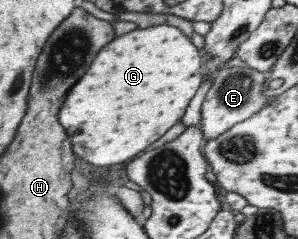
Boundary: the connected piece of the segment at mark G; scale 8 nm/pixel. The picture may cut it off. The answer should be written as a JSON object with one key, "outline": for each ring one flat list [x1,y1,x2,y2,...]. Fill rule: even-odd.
{"outline":[[149,26,131,30,97,52,87,72,69,88,59,110,59,124,65,128,75,156,95,166,111,166,135,158,161,134,165,134,181,116,199,88,201,58,197,48,173,26]]}

